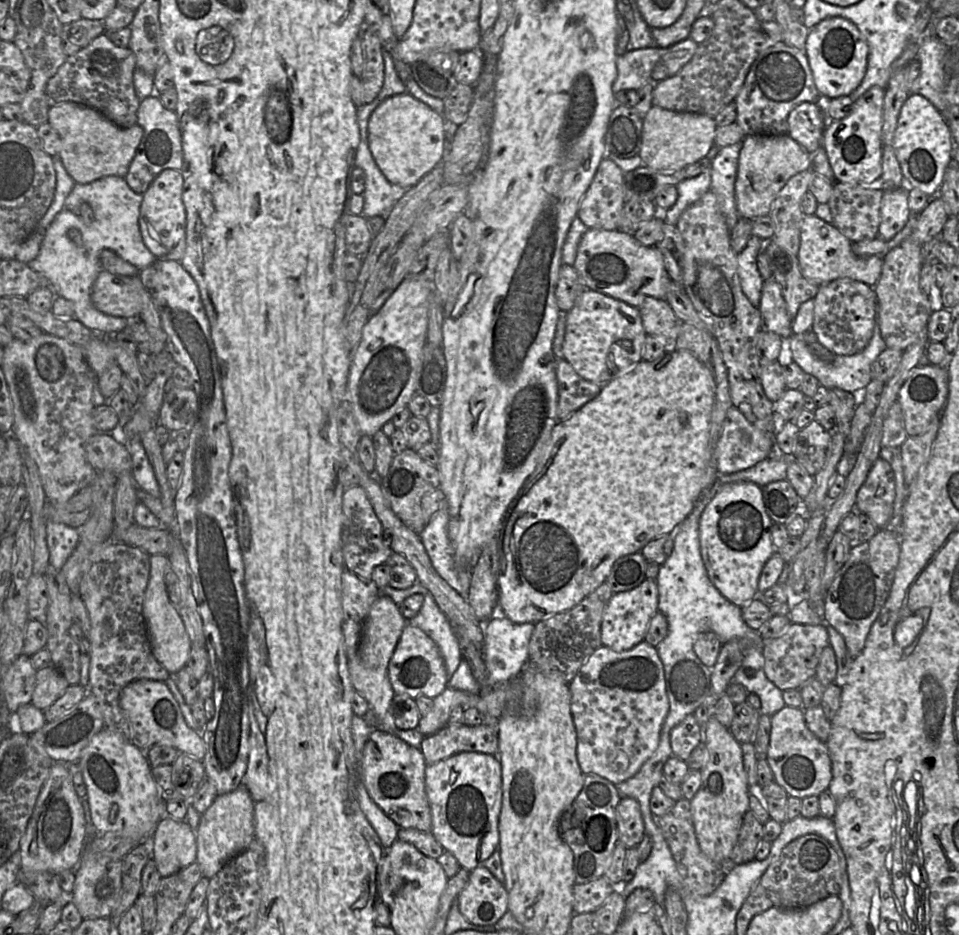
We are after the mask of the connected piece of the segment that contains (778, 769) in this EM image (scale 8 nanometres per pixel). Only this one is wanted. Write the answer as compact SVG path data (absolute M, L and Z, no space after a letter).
M785 706L771 716L771 724L766 759L773 772L774 781L788 796L801 800L810 796L818 797L821 793L828 792L832 780L828 747L808 729L804 709Z

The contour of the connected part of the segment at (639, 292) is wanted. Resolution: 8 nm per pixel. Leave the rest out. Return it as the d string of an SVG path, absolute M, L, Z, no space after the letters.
M588 229L579 242L572 266L586 288L637 308L647 297L664 299L671 282L657 246L645 246L620 230Z

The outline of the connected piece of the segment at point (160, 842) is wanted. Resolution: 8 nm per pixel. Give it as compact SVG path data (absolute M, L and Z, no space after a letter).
M163 817L150 840L151 858L162 877L196 862L196 837L184 820Z

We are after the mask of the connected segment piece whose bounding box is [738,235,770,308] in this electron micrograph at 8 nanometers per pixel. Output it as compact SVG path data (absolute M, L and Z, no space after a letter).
M751 235L744 250L738 254L738 276L741 289L745 294L745 296L749 299L750 303L758 308L760 304L764 280L761 277L761 274L758 270L757 256L761 249L764 250L763 240L770 240L770 239L761 239L757 236Z

